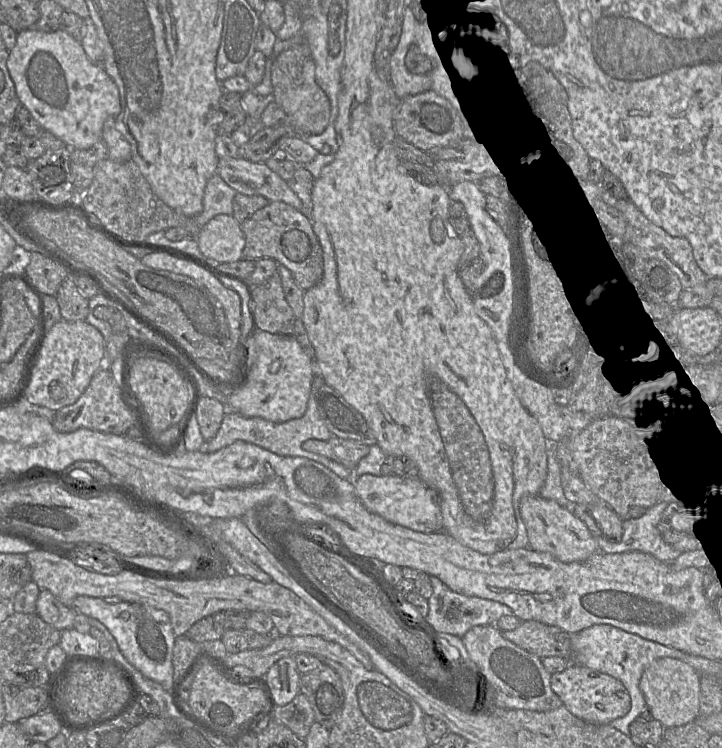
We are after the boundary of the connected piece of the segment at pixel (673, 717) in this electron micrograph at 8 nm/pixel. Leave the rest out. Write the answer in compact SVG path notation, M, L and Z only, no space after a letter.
M663 657L651 661L645 668L639 687L653 719L665 727L685 725L695 721L700 714L701 674L686 662Z

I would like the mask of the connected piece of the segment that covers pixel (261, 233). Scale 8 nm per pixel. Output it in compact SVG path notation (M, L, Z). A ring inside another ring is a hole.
M270 202L242 224L245 235L243 257L252 260L270 258L285 266L304 291L317 285L323 277L323 252L313 231L312 222L301 211L284 202Z

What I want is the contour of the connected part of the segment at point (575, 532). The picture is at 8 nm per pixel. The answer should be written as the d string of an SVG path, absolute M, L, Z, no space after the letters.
M540 495L524 496L520 501L520 515L528 535L528 548L548 553L564 563L582 562L600 551L587 525L572 510Z

